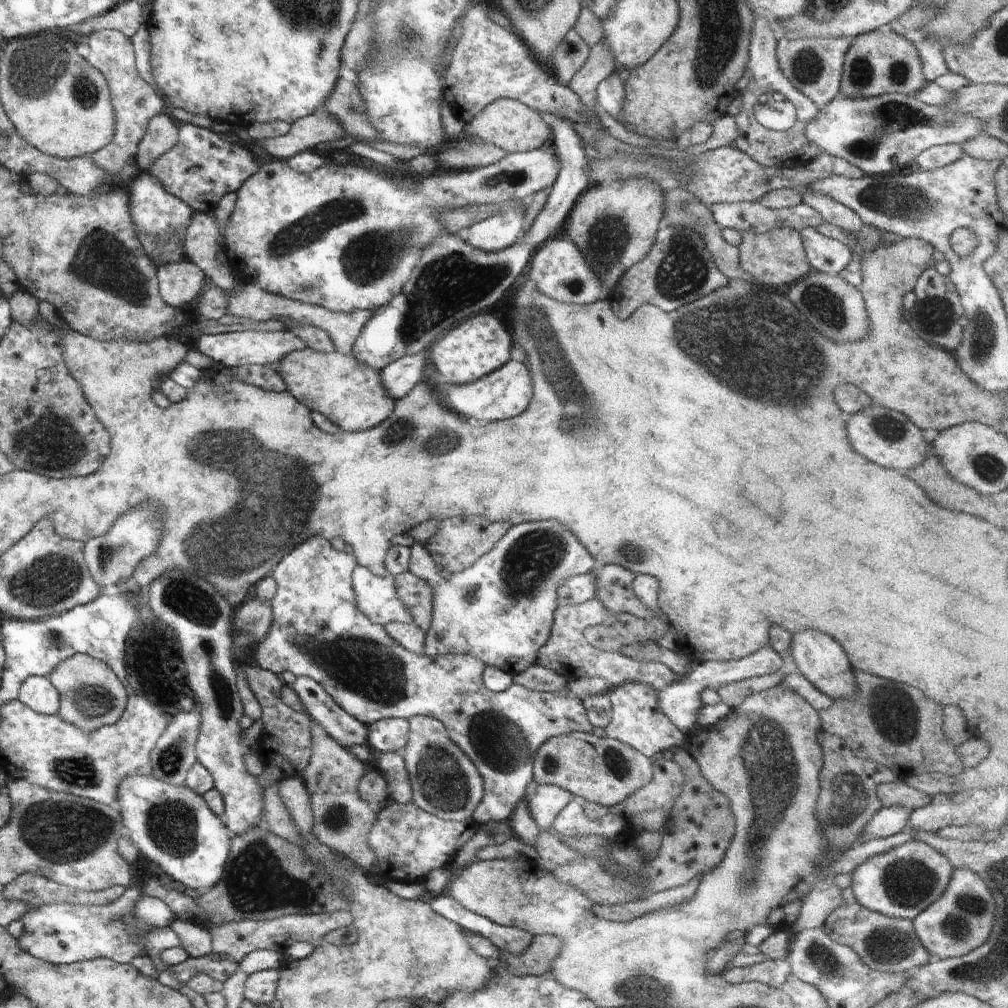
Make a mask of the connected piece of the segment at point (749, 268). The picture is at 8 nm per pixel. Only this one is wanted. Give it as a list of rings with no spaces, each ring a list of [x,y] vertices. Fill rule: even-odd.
[[[778,224],[778,226],[772,228],[770,232],[760,232],[760,234],[744,231],[741,233],[741,238],[742,241],[740,242],[740,246],[738,246],[740,266],[742,266],[742,270],[750,276],[750,279],[760,286],[777,290],[777,288],[784,286],[784,284],[794,284],[794,282],[804,278],[806,274],[812,270],[806,258],[802,240],[800,240],[800,234],[790,228],[790,226]]]

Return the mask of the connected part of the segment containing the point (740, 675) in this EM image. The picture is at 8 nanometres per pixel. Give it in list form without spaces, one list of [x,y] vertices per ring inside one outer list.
[[[766,646],[754,652],[751,656],[744,659],[732,660],[728,662],[706,661],[694,662],[678,682],[658,690],[658,704],[660,710],[664,712],[664,716],[670,720],[680,732],[688,732],[695,728],[696,720],[698,720],[698,712],[704,706],[704,702],[700,700],[700,694],[704,690],[713,689],[718,691],[720,686],[728,684],[728,682],[738,682],[747,678],[756,678],[769,675],[771,673],[781,671],[784,664],[784,658],[779,656],[774,648]]]

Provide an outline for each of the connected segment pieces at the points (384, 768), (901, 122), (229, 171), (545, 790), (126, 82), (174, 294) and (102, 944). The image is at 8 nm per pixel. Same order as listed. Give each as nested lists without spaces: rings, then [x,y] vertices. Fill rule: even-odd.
[[[375,752],[370,761],[386,780],[391,800],[399,804],[412,803],[412,790],[408,780],[403,756],[396,752]]]
[[[838,94],[830,104],[818,109],[816,118],[804,128],[804,134],[822,152],[860,168],[864,175],[887,175],[910,165],[910,162],[932,146],[961,145],[982,133],[984,124],[962,112],[927,106],[913,96],[886,94],[856,100]]]
[[[178,124],[178,142],[160,158],[156,158],[148,171],[162,190],[182,200],[192,211],[214,213],[221,198],[240,189],[246,178],[259,170],[254,154],[243,143],[226,142],[212,130],[198,128],[193,124]]]
[[[537,784],[536,793],[527,802],[531,818],[540,828],[552,827],[560,810],[572,800],[570,792],[555,785]]]
[[[105,29],[92,32],[86,43],[90,47],[88,62],[104,74],[104,78],[110,86],[110,98],[112,98],[114,112],[116,112],[114,138],[103,149],[93,153],[92,160],[110,178],[120,174],[120,170],[124,170],[124,166],[134,166],[138,172],[134,178],[138,178],[142,172],[138,169],[136,158],[138,158],[138,147],[147,135],[148,122],[150,122],[150,118],[154,118],[154,114],[160,114],[160,112],[169,114],[169,109],[165,100],[140,76],[136,68],[131,38],[127,38],[119,31]]]
[[[189,260],[157,267],[160,298],[166,305],[184,309],[200,294],[205,275]]]
[[[134,886],[129,887],[127,893],[122,894],[118,900],[108,905],[50,904],[36,906],[19,919],[24,924],[24,934],[18,938],[20,950],[26,950],[36,959],[52,965],[66,965],[94,958],[110,959],[120,964],[131,964],[136,956],[146,955],[144,948],[136,942],[136,936],[138,934],[142,936],[144,932],[148,934],[148,930],[156,930],[154,926],[138,922],[136,920],[138,916],[134,916],[134,908],[136,908],[134,904],[140,900],[142,894],[142,888]]]

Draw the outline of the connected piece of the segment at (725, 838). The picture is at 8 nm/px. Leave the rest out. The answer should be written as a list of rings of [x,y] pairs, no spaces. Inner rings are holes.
[[[684,748],[672,754],[670,761],[676,762],[682,770],[684,785],[661,832],[657,856],[652,859],[652,866],[642,882],[644,888],[650,888],[654,893],[684,886],[698,874],[717,868],[734,838],[736,826],[728,798],[710,786],[696,760]]]

